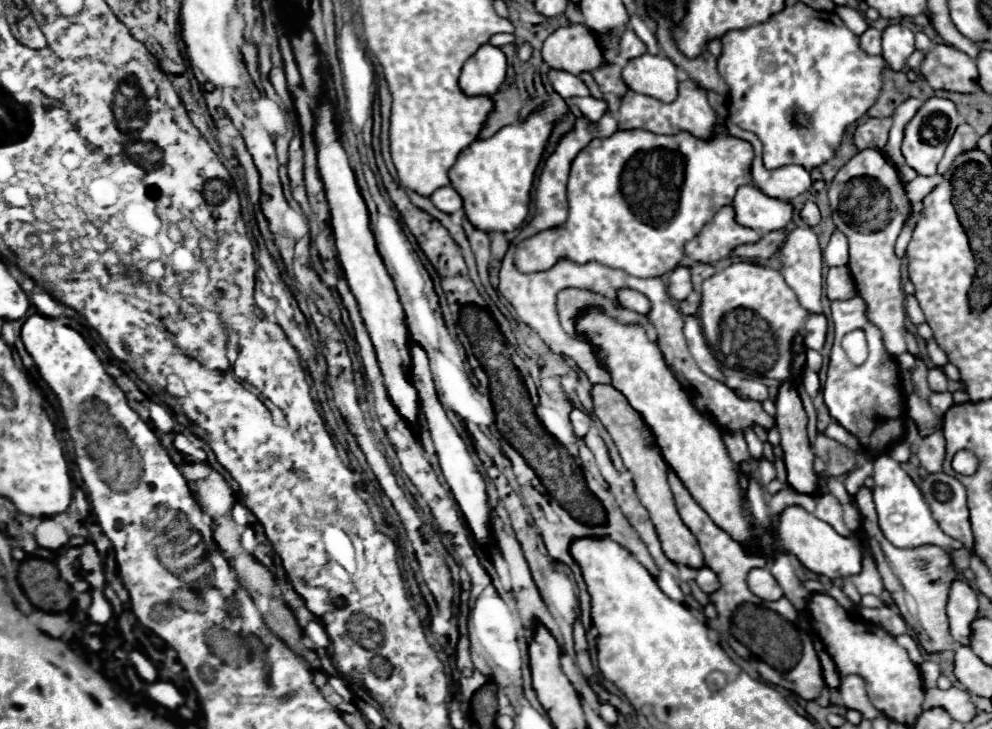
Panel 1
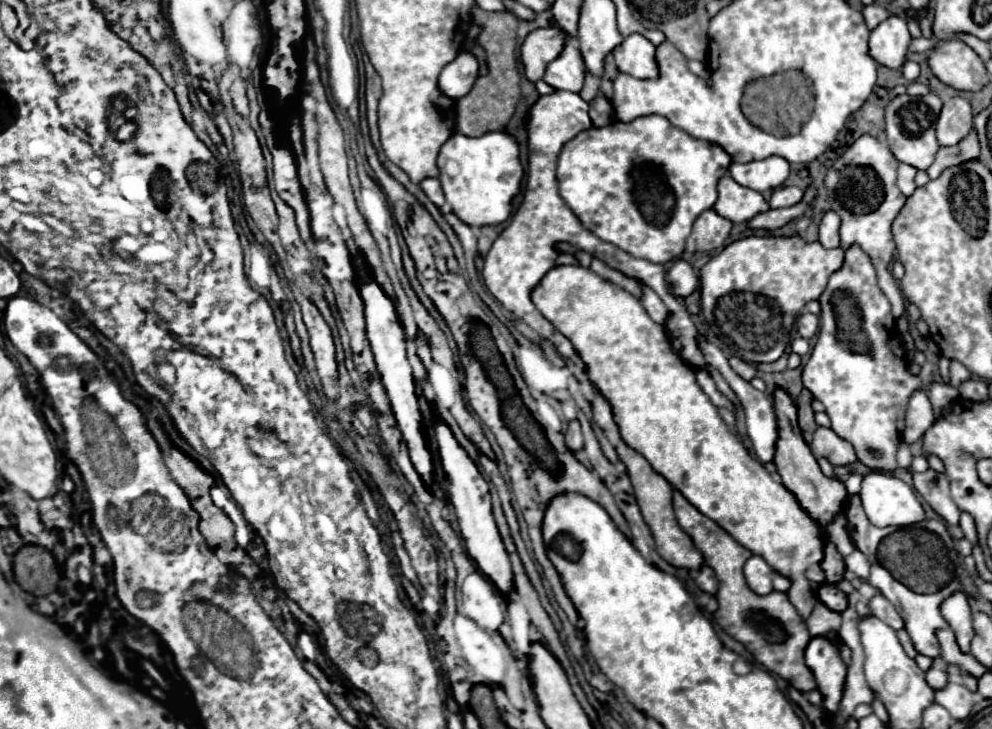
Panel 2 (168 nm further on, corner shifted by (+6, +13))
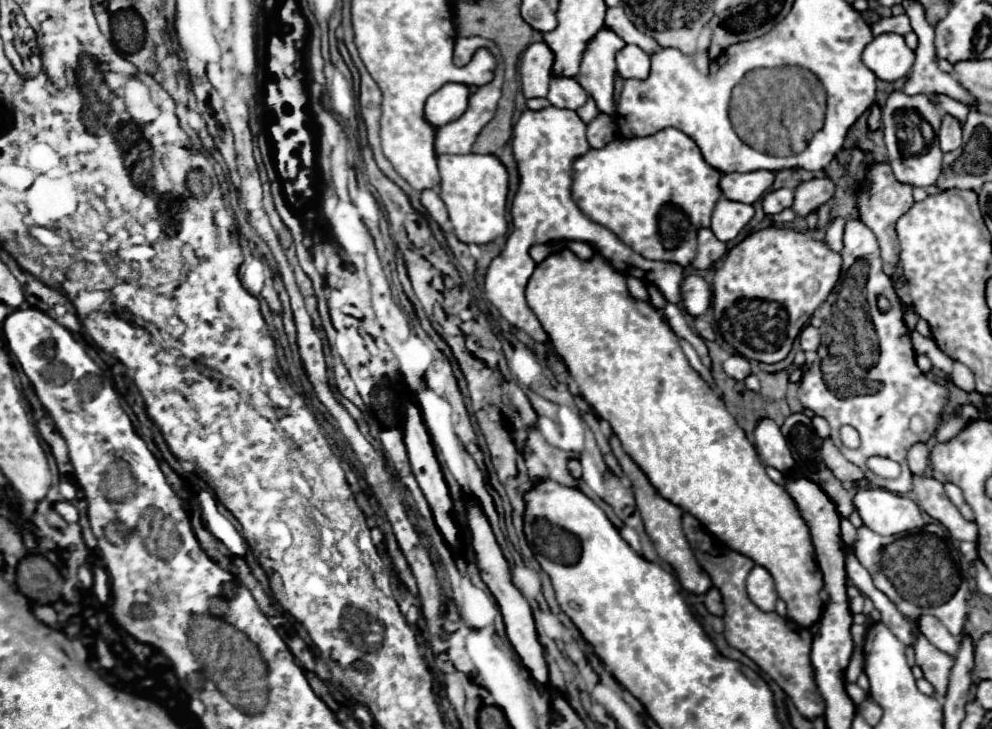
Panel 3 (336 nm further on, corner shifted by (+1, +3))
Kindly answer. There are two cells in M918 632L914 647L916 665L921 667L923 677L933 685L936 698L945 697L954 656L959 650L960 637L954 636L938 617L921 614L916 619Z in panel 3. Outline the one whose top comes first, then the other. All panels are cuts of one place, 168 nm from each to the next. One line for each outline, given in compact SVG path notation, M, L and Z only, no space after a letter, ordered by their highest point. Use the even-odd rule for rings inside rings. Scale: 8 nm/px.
M921 614L916 619L915 628L917 632L921 632L939 650L948 655L956 656L959 650L960 637L955 637L951 634L938 617L930 614Z
M921 632L912 646L915 650L916 665L921 667L923 677L933 685L936 698L945 697L949 685L949 676L954 664L954 656L939 650L931 644Z

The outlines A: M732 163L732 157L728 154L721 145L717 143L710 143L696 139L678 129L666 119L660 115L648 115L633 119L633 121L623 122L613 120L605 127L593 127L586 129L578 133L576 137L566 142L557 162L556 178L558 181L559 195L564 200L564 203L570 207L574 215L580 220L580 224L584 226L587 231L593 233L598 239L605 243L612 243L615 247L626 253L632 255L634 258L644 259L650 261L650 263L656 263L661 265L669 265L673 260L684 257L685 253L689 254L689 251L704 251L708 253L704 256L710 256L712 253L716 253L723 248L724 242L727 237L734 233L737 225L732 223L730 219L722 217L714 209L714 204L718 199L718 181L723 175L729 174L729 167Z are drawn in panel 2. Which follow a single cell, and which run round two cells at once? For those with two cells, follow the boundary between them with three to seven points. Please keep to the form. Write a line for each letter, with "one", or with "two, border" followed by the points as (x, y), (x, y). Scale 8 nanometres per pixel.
A: two, border (713, 208), (710, 207), (704, 210), (693, 222), (691, 230), (685, 238), (685, 252)

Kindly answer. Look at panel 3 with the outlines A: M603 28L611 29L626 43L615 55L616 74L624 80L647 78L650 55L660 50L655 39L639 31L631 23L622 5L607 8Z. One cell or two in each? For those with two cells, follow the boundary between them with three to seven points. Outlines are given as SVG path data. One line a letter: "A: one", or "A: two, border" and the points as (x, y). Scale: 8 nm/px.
A: two, border (626, 44), (634, 43), (649, 55)

